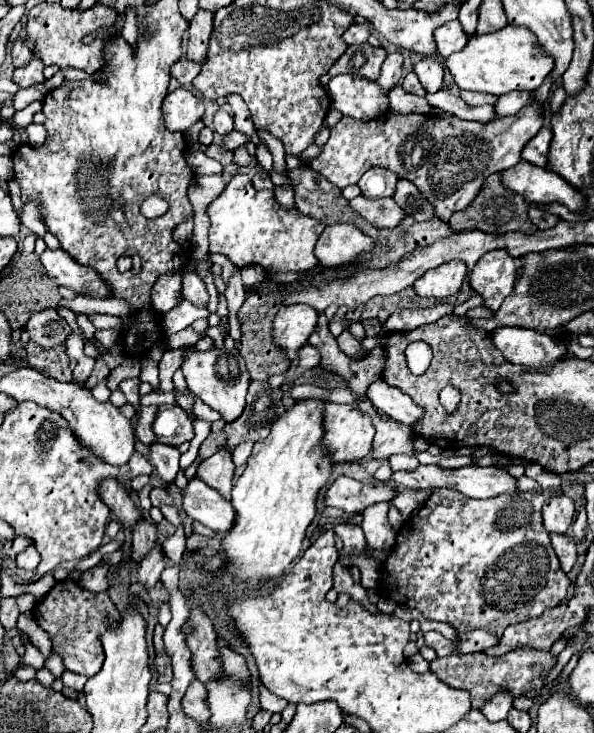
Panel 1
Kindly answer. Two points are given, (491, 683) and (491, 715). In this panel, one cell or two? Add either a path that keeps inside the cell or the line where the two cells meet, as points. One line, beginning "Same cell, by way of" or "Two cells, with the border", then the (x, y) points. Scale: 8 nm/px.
Two cells, with the border (480, 710), (496, 693), (500, 692), (502, 687), (507, 687), (511, 690), (513, 697)

